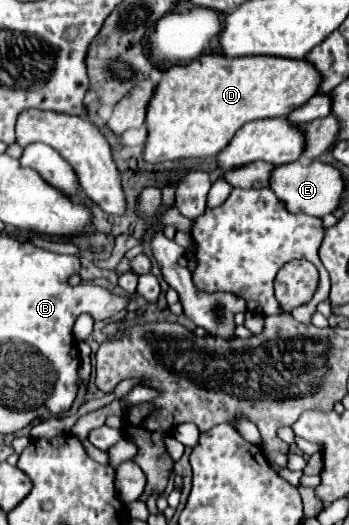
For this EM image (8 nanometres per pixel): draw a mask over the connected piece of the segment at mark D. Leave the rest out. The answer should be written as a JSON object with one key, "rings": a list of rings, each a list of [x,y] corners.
{"rings":[[[204,54],[196,58],[196,62],[190,64],[180,64],[180,66],[170,66],[164,72],[164,78],[156,86],[156,94],[148,104],[148,116],[146,116],[146,126],[148,126],[148,140],[144,148],[144,160],[146,162],[164,162],[164,160],[178,160],[178,158],[208,158],[216,156],[224,146],[228,146],[228,140],[246,124],[252,120],[262,120],[262,118],[280,118],[288,116],[292,110],[300,108],[304,102],[308,102],[316,92],[320,90],[320,72],[310,64],[310,62],[284,62],[284,58],[228,58],[222,54]]]}

